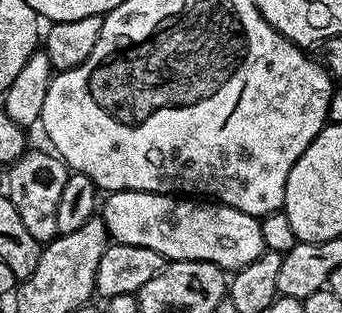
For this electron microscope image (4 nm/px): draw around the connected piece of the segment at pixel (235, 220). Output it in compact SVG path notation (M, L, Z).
M131 191L109 193L106 198L101 207L101 220L107 226L110 238L121 245L148 247L169 261L211 262L226 272L234 273L247 263L254 262L266 250L260 220L220 202L178 199L170 194Z

